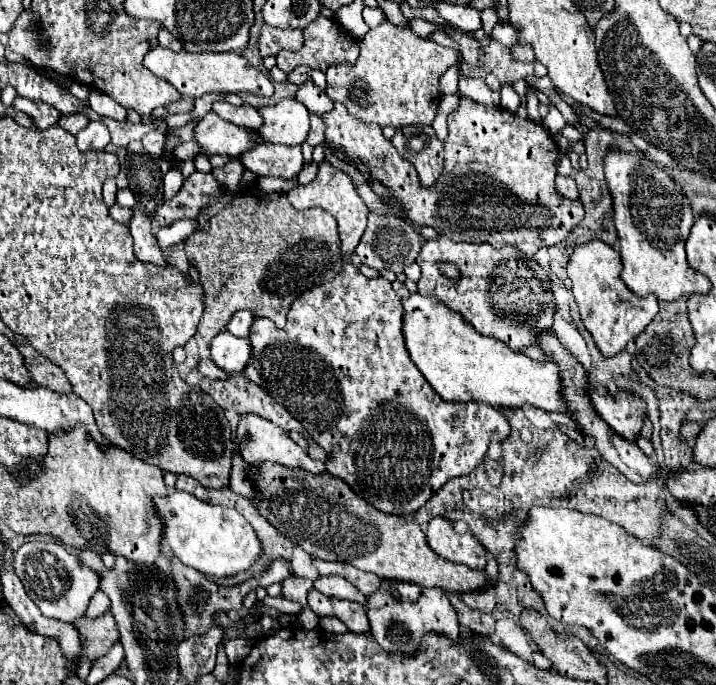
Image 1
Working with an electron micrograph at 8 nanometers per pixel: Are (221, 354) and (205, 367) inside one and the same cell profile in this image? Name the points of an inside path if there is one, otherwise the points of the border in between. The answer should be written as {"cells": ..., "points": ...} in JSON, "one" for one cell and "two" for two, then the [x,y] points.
{"cells":"two","points":[[211,358],[220,368],[222,368],[222,370],[225,370],[228,374],[231,375]]}

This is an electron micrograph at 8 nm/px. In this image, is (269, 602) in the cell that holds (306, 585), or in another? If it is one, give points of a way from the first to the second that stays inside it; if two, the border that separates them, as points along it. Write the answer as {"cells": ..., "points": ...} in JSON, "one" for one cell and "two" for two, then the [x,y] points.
{"cells":"two","points":[[282,595],[284,595],[284,597],[287,598],[287,600],[295,600],[296,602],[299,602],[303,606],[303,608]]}

